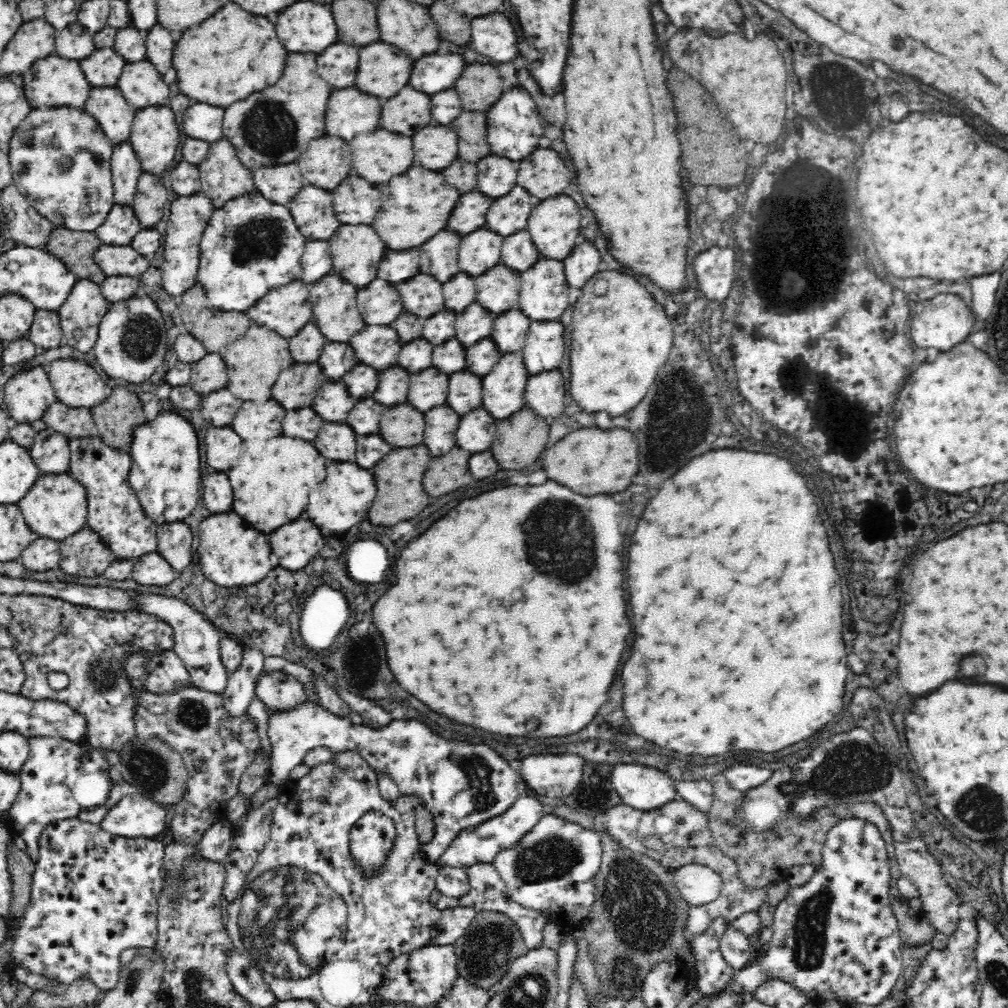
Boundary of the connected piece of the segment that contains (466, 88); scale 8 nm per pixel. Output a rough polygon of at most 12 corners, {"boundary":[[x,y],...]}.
{"boundary":[[470,64],[454,86],[466,111],[487,111],[504,92],[488,64]]}

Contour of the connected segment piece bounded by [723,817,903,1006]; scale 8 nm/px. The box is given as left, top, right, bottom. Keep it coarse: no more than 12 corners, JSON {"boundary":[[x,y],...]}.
{"boundary":[[838,820],[775,906],[762,961],[778,979],[878,1006],[903,970],[878,828]]}

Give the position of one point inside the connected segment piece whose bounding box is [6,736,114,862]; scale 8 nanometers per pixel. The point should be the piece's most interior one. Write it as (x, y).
(61, 778)

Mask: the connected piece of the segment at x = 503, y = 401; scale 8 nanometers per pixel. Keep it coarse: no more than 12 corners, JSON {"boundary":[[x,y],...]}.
{"boundary":[[523,351],[482,379],[482,407],[498,421],[525,406]]}

